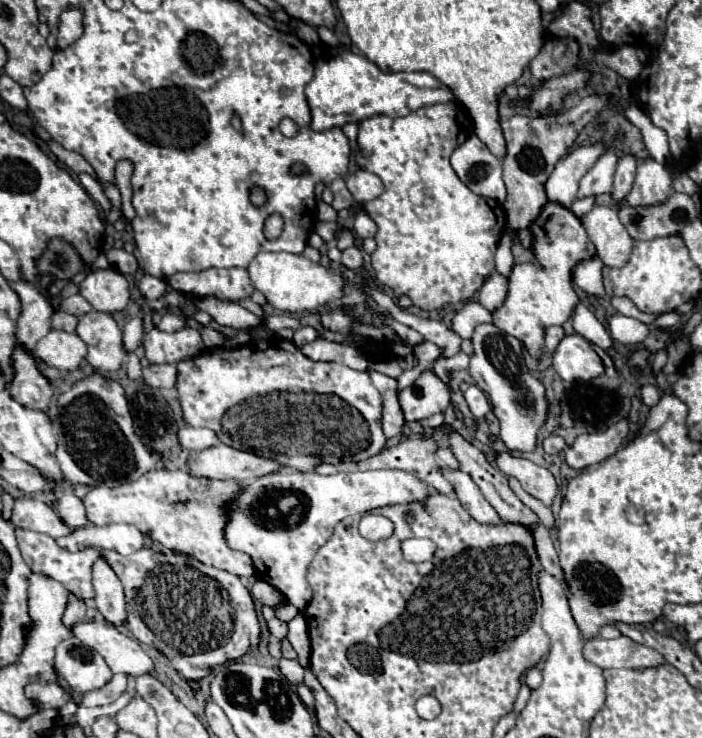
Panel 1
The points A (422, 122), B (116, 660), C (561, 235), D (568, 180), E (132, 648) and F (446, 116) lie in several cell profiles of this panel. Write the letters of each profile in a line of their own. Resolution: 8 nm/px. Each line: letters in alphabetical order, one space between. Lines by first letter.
A F
B E
C
D

